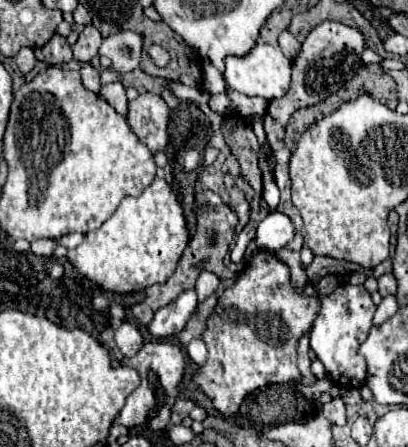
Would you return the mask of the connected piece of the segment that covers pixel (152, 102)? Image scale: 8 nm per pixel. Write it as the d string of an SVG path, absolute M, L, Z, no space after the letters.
M142 93L138 99L130 101L126 119L140 143L144 143L152 151L152 155L156 155L158 151L164 151L168 145L168 117L170 109L162 95Z

